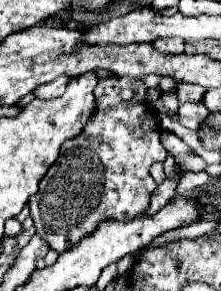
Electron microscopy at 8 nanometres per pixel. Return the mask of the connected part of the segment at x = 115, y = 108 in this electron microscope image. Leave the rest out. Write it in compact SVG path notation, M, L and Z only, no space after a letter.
M110 76L98 82L96 96L96 114L88 120L88 126L76 136L64 142L60 148L60 158L50 166L46 176L40 180L38 192L28 198L30 216L34 218L36 234L48 242L58 254L66 252L102 220L130 220L150 206L150 196L156 188L154 178L150 176L150 166L154 162L166 160L166 150L160 144L160 126L150 108L142 102L146 86L136 78Z

